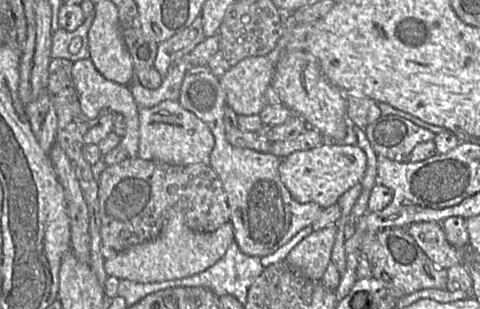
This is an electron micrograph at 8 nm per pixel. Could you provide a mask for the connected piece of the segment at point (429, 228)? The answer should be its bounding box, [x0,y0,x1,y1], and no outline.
[406,222,461,269]

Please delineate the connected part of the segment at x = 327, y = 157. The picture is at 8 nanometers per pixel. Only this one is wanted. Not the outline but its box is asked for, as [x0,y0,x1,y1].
[279,141,367,209]

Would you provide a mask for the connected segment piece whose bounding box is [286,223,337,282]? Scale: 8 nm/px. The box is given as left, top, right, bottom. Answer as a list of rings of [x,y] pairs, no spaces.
[[[335,223],[312,231],[289,252],[286,263],[313,282],[320,281],[331,262],[336,233]]]

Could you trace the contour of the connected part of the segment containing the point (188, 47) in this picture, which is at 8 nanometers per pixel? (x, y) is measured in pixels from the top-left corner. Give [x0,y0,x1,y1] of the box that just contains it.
[129,16,206,108]

